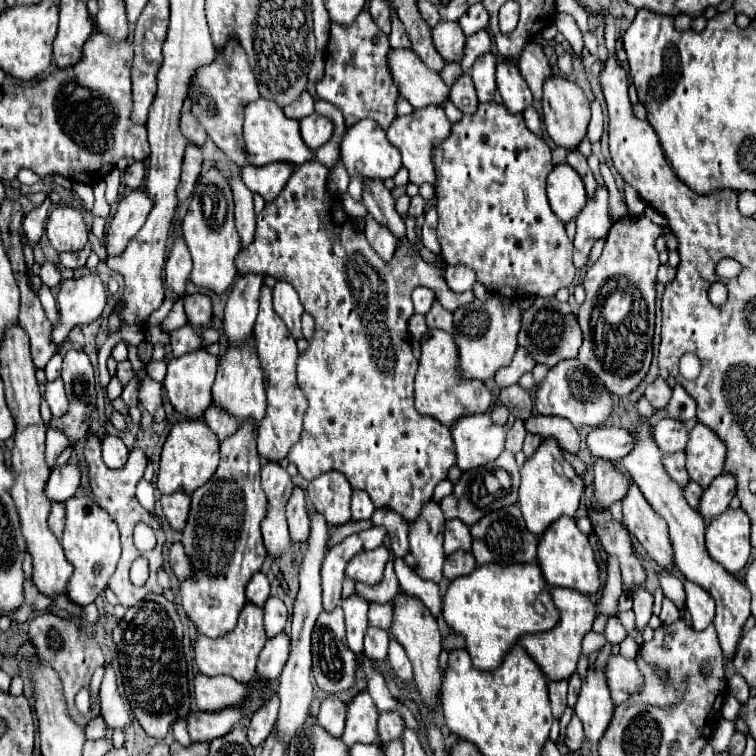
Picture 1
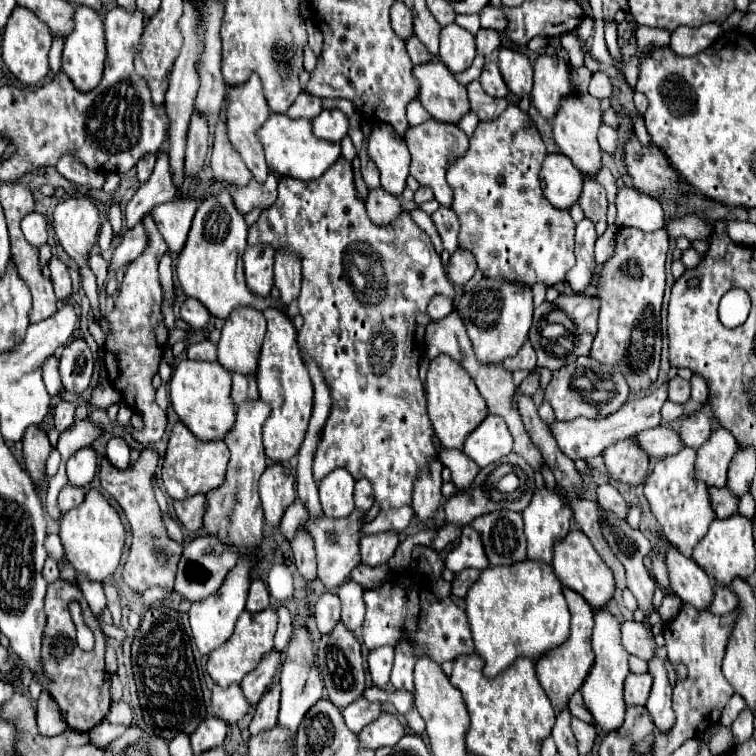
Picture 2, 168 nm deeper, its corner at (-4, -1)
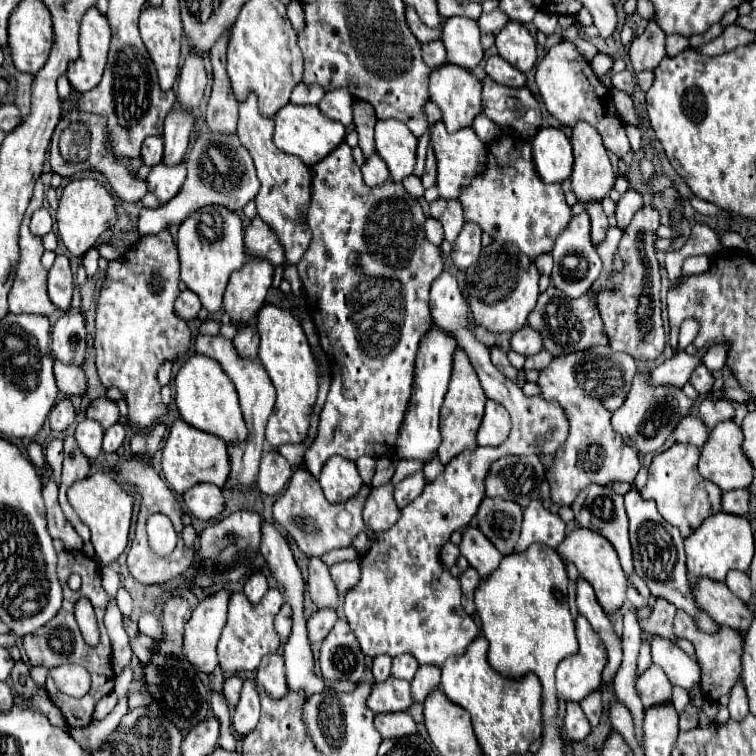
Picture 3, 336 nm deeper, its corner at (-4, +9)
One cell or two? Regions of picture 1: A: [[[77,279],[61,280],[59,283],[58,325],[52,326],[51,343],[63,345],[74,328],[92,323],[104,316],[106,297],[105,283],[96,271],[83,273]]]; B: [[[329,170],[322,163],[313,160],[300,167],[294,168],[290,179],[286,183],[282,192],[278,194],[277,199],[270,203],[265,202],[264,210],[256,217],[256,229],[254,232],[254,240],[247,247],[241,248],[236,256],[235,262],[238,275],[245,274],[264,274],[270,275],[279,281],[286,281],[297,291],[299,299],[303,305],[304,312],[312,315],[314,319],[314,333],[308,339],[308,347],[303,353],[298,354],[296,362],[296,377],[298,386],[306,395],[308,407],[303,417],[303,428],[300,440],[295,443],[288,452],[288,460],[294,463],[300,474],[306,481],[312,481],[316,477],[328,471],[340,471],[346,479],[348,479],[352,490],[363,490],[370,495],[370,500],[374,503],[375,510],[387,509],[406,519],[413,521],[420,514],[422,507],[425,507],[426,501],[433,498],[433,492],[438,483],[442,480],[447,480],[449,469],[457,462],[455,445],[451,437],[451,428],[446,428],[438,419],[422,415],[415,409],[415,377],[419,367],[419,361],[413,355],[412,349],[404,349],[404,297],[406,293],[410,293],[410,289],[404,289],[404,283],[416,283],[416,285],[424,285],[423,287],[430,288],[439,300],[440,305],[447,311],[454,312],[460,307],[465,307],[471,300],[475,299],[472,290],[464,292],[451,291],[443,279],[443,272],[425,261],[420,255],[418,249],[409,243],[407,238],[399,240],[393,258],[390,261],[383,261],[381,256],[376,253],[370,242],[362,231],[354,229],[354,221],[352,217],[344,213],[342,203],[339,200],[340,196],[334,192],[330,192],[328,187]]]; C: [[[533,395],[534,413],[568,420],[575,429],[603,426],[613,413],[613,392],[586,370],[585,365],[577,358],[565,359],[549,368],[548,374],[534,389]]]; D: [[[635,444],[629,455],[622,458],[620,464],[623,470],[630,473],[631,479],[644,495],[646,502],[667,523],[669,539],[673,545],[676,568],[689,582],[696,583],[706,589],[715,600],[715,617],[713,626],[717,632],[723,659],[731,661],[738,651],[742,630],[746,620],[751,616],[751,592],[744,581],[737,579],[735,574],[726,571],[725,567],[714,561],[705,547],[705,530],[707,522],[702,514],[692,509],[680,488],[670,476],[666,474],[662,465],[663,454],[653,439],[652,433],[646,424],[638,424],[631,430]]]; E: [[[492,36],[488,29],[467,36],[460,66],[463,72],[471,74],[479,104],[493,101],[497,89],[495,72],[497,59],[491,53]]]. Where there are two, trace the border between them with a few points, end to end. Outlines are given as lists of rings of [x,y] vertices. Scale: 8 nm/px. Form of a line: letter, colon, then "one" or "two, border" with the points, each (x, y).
A: one
B: one
C: one
D: one
E: two, border (489, 52), (486, 51), (475, 59), (470, 68), (471, 73)

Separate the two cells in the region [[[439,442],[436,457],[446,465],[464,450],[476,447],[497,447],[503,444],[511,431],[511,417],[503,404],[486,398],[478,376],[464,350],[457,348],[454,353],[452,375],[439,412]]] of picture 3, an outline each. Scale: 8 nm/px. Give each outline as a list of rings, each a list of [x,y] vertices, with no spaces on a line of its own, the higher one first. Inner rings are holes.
[[[457,348],[454,353],[450,383],[447,386],[447,392],[439,412],[441,442],[439,442],[436,457],[442,464],[450,463],[454,457],[458,457],[458,454],[464,450],[475,450],[478,447],[477,430],[484,415],[486,401],[486,394],[482,390],[470,359],[466,357],[464,350]]]
[[[487,399],[484,415],[477,430],[478,447],[497,447],[511,431],[511,417],[503,404]]]

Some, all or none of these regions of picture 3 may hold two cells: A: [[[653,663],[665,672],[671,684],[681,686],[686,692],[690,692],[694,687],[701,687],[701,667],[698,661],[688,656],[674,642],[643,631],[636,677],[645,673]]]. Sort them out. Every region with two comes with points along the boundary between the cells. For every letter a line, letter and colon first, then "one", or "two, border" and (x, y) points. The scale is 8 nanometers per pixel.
A: two, border (642, 638), (648, 641), (650, 656), (653, 662)

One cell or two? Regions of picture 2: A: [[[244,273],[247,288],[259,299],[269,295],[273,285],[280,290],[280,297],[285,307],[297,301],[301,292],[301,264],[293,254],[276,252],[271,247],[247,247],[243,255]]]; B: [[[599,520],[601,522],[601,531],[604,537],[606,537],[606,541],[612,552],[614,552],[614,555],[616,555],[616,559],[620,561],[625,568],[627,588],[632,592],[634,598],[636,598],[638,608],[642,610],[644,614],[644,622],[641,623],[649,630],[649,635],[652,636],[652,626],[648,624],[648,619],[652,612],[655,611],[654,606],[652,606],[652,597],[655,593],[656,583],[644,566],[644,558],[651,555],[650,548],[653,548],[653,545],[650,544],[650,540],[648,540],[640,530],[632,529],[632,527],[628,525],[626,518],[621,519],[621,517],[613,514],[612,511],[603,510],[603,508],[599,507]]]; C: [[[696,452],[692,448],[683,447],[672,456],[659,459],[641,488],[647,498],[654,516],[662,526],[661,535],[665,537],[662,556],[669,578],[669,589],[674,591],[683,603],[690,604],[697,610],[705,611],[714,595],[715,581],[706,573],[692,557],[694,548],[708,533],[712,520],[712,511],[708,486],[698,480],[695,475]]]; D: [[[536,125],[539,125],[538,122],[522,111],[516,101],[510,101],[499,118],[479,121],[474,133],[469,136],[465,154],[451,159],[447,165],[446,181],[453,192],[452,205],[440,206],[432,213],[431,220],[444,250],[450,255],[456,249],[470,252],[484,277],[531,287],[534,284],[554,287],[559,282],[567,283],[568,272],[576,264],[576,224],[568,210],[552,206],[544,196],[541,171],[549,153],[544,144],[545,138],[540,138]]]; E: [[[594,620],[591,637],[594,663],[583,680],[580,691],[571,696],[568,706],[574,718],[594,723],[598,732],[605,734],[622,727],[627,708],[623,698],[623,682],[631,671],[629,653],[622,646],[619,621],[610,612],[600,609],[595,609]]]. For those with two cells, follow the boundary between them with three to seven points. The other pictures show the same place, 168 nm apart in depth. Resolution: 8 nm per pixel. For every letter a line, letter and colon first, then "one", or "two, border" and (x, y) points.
A: two, border (276, 252), (272, 268), (274, 284)
B: one
C: two, border (666, 540), (669, 540), (685, 555), (690, 557)
D: two, border (451, 207), (450, 209), (458, 220), (458, 248)
E: two, border (580, 691), (583, 704), (593, 722)

